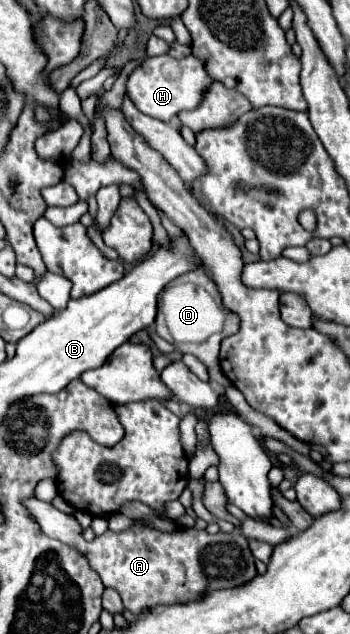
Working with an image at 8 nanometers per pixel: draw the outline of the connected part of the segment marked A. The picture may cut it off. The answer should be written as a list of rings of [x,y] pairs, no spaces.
[[[30,497],[30,499],[24,499],[22,505],[40,523],[40,529],[48,537],[58,539],[58,541],[66,543],[68,547],[76,547],[76,551],[80,551],[88,559],[90,567],[100,575],[104,587],[116,589],[120,593],[120,597],[122,597],[124,607],[136,617],[142,611],[158,607],[158,605],[180,605],[180,603],[200,601],[210,591],[240,587],[240,585],[244,585],[244,583],[248,583],[250,579],[256,577],[254,555],[252,555],[252,551],[248,547],[248,539],[242,533],[216,533],[216,535],[210,535],[206,531],[196,531],[196,529],[178,529],[174,533],[162,533],[162,531],[158,531],[154,527],[134,525],[132,529],[122,531],[122,533],[106,531],[104,535],[94,537],[92,541],[84,541],[84,537],[80,535],[80,523],[72,515],[66,515],[66,513],[58,511],[52,503],[44,503],[44,501],[38,501],[36,497]]]

